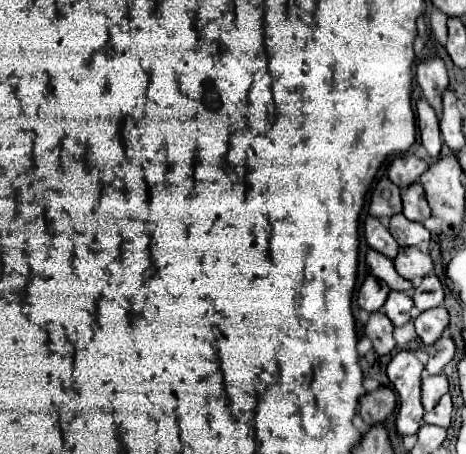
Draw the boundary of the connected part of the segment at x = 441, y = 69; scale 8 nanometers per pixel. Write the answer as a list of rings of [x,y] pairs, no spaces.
[[[433,55],[429,59],[419,61],[415,79],[417,79],[425,99],[429,101],[429,105],[437,111],[437,115],[441,115],[441,91],[449,85],[447,69],[445,69],[443,59]]]

